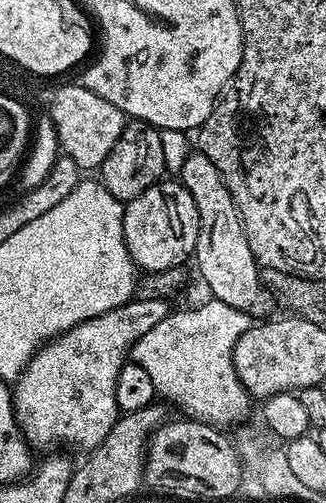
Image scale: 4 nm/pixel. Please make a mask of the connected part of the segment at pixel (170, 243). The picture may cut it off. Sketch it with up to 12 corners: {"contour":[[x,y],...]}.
{"contour":[[174,178],[125,201],[124,242],[143,273],[185,265],[198,211]]}

